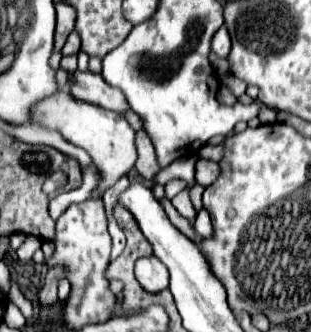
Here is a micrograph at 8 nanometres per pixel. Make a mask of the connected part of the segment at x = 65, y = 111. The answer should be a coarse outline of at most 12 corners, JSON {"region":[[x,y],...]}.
{"region":[[71,98],[41,100],[41,126],[87,150],[102,198],[137,162],[135,130],[121,114]]}

